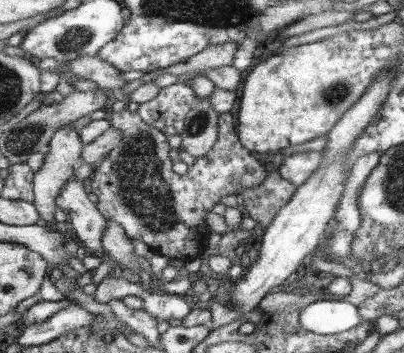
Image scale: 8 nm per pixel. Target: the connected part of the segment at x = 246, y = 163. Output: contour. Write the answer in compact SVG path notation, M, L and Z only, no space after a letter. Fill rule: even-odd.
M108 109L107 119L111 128L122 132L123 142L94 165L91 192L98 197L97 208L109 221L120 224L128 239L141 241L156 255L184 262L198 258L210 234L204 216L228 192L237 196L240 189L264 181L268 174L252 156L252 151L238 142L240 134L231 112L219 113L218 140L206 155L196 158L184 175L172 170L167 134L143 121L137 111Z

